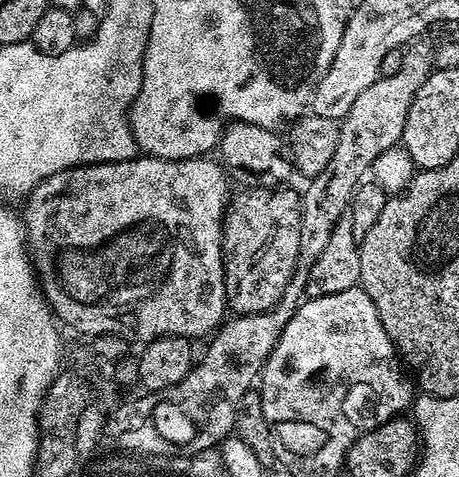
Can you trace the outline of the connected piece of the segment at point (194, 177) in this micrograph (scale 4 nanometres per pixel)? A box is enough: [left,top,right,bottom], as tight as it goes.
[21,156,229,344]

